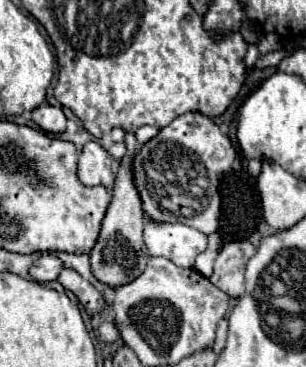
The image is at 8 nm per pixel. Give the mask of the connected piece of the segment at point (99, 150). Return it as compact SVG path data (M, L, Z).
M88 142L84 144L80 158L78 158L78 178L86 186L106 186L112 188L116 180L116 168L114 168L114 158L98 144L98 142Z

